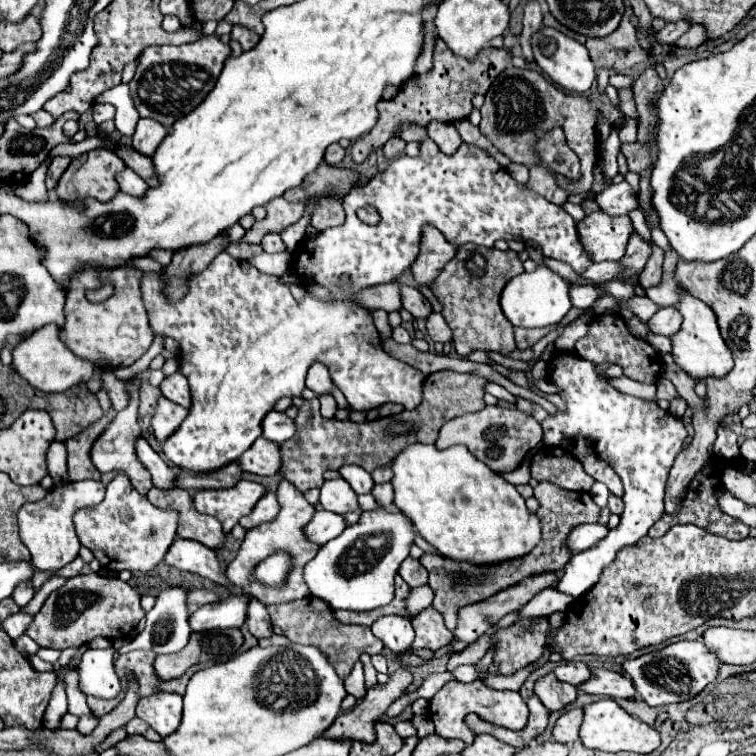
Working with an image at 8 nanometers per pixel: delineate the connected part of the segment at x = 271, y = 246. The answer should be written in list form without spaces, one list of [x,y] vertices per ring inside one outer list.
[[[267,232],[263,236],[263,250],[265,252],[281,252],[281,250],[285,250],[285,244],[277,232]]]

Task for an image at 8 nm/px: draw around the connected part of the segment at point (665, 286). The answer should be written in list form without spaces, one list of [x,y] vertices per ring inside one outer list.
[[[669,262],[663,264],[663,280],[659,286],[649,288],[647,296],[657,304],[657,306],[675,306],[677,296],[675,296],[675,272],[669,270]]]

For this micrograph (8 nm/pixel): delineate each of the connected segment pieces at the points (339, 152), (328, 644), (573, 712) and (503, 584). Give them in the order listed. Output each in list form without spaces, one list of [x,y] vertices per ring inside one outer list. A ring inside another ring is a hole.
[[[331,144],[325,152],[325,162],[327,164],[339,164],[345,158],[345,150],[339,144]]]
[[[307,596],[307,598],[301,598],[301,600],[279,604],[279,606],[267,606],[267,610],[269,610],[269,616],[271,616],[273,624],[279,626],[279,628],[285,628],[285,636],[291,642],[317,646],[327,656],[329,664],[333,664],[335,672],[341,678],[347,678],[351,674],[353,664],[359,660],[359,656],[363,652],[379,654],[383,650],[383,642],[373,636],[371,628],[355,626],[355,624],[343,624],[343,622],[335,620],[333,610],[329,608],[329,604],[325,604],[323,600],[319,600],[315,596]],[[349,656],[351,656],[351,664],[345,664]]]
[[[581,708],[565,710],[553,726],[553,740],[563,742],[563,744],[573,744],[575,740],[579,740],[581,720],[583,720],[583,710]]]
[[[539,482],[539,486],[535,488],[535,498],[539,500],[537,516],[541,520],[543,536],[541,536],[539,544],[533,548],[533,552],[529,552],[527,556],[519,556],[515,560],[503,560],[499,564],[487,564],[487,566],[485,564],[483,566],[471,564],[465,560],[461,560],[461,562],[451,560],[447,556],[441,556],[435,552],[433,554],[425,552],[419,558],[421,564],[429,570],[429,586],[435,592],[433,608],[445,616],[445,624],[449,630],[453,630],[457,624],[457,608],[487,600],[493,594],[497,594],[499,590],[515,586],[529,576],[563,570],[563,566],[571,558],[571,552],[565,546],[565,538],[567,538],[569,530],[577,524],[583,524],[583,522],[597,522],[597,518],[599,518],[599,506],[593,502],[591,496],[577,496],[575,492],[561,490],[549,482]]]

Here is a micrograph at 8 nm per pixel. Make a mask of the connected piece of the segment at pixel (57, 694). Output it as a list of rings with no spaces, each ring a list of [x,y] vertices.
[[[85,644],[83,648],[77,648],[77,654],[73,656],[71,664],[59,668],[59,672],[57,672],[57,684],[55,684],[55,688],[53,688],[53,692],[51,692],[51,700],[49,700],[49,706],[47,706],[45,716],[43,716],[43,726],[45,726],[45,728],[51,728],[51,730],[57,730],[57,728],[59,728],[59,720],[61,720],[61,716],[67,712],[67,696],[65,696],[63,676],[69,674],[71,670],[77,670],[79,660],[81,660],[83,652],[87,652],[87,650],[89,650],[87,644]]]

